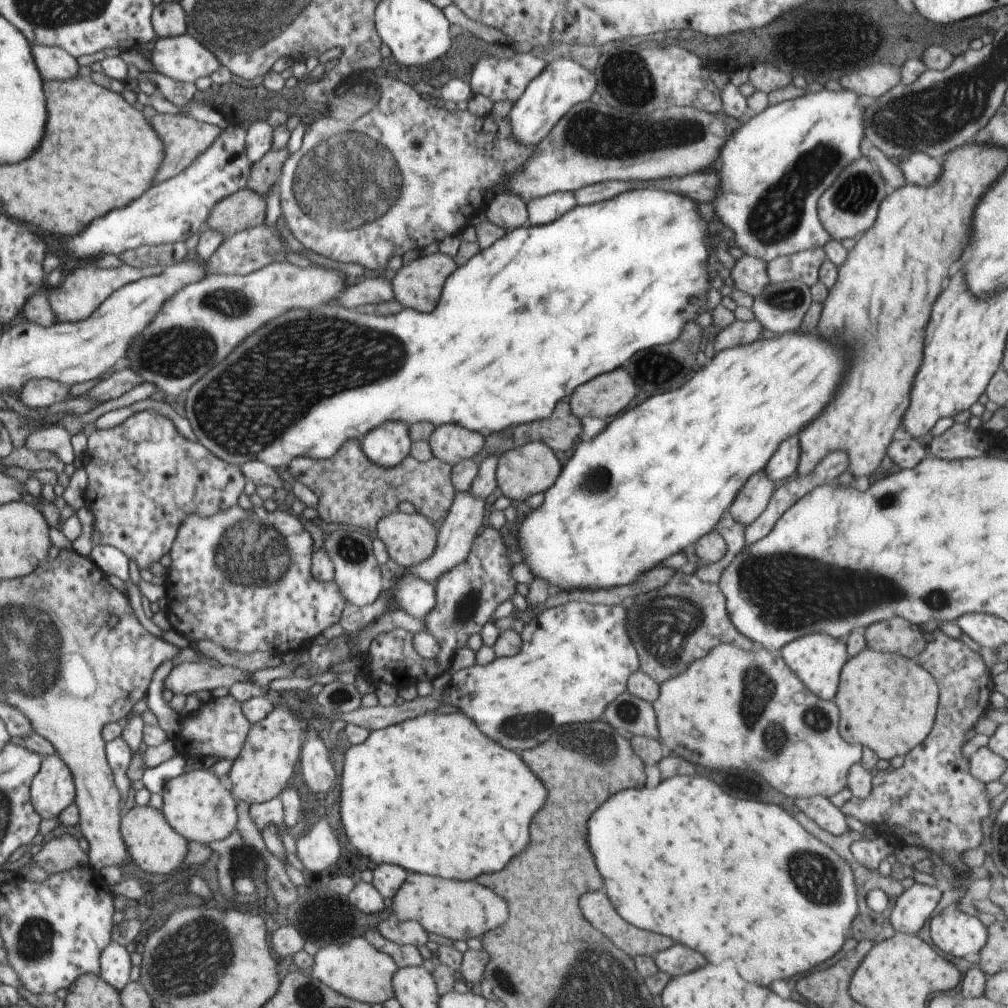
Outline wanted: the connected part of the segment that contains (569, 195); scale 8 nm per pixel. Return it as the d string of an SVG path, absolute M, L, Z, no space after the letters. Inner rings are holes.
M573 192L553 193L550 196L527 201L528 218L531 226L549 224L558 220L575 208Z

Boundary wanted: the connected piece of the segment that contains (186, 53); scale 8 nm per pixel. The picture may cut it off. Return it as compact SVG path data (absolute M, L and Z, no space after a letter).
M187 33L176 37L157 38L150 51L153 69L179 82L196 83L199 78L210 77L210 74L220 69L219 58Z

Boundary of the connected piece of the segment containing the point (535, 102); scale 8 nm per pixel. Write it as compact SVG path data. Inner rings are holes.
M555 56L540 72L540 76L536 76L528 84L524 94L518 98L507 116L514 140L524 146L535 146L540 140L545 139L572 106L590 100L596 90L596 84L596 76L592 71L586 70L572 59Z

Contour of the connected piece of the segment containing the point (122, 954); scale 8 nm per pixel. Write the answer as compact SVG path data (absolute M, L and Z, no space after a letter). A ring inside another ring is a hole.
M114 941L108 944L99 962L99 974L108 981L108 984L122 990L130 982L130 970L133 966L125 946Z

